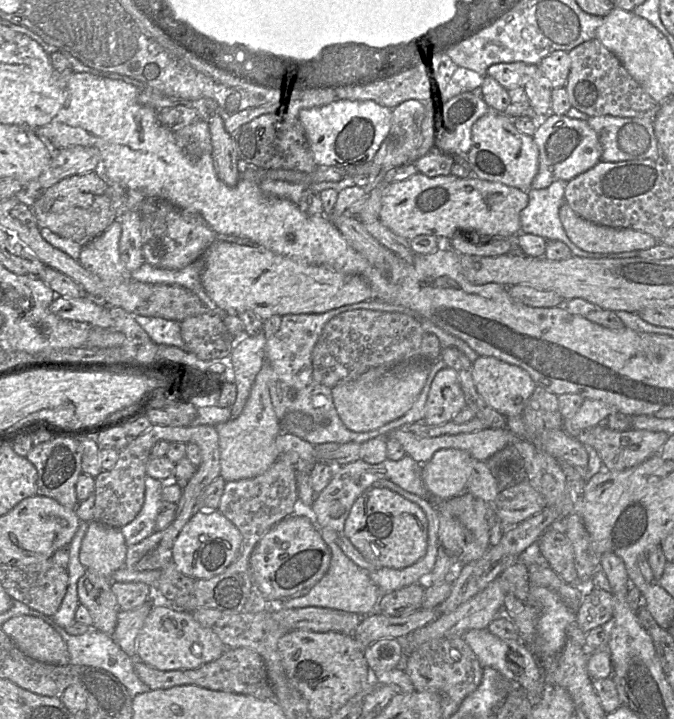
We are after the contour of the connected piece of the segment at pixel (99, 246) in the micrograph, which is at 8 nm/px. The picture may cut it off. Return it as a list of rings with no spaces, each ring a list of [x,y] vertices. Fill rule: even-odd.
[[[114,221],[102,234],[83,246],[78,261],[83,267],[109,283],[120,283],[129,278],[121,259],[119,240],[122,226]]]

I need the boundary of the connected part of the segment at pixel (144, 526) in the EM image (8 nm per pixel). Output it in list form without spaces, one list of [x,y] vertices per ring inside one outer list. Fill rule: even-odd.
[[[146,475],[142,509],[134,520],[120,528],[128,547],[156,532],[156,519],[161,512],[162,488],[163,482],[161,480]]]

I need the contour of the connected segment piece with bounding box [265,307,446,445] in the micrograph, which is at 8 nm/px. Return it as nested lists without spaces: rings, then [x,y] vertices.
[[[340,307],[324,313],[286,314],[282,316],[279,330],[267,339],[265,344],[266,362],[272,367],[270,395],[273,407],[279,419],[289,412],[302,412],[310,415],[315,427],[304,435],[308,442],[318,445],[328,443],[364,443],[377,436],[388,436],[392,431],[406,428],[408,425],[422,422],[425,416],[425,405],[430,386],[436,374],[446,367],[446,363],[439,357],[432,363],[432,369],[426,383],[411,409],[400,418],[379,428],[356,432],[343,423],[333,400],[332,388],[318,382],[313,374],[312,351],[326,323],[341,314]]]

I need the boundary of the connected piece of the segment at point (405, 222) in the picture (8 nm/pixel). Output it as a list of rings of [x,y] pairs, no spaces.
[[[417,172],[384,189],[378,220],[407,240],[419,235],[448,239],[465,235],[481,242],[494,238],[515,239],[521,234],[520,213],[528,203],[527,191],[499,182],[453,175],[431,178]]]

